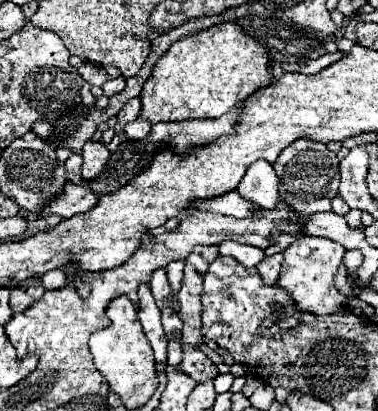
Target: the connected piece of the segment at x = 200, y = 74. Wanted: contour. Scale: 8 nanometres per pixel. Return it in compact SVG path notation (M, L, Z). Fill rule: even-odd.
M220 23L212 25L196 35L186 35L172 43L168 53L158 59L158 63L152 69L150 79L146 81L140 101L142 101L142 111L138 119L130 121L124 127L124 133L128 139L138 141L144 139L152 125L160 121L188 121L188 119L214 119L224 113L228 113L232 107L240 105L250 93L254 93L260 87L266 87L272 83L272 71L270 71L272 59L264 45L260 45L254 37L244 33L244 29L236 23Z

